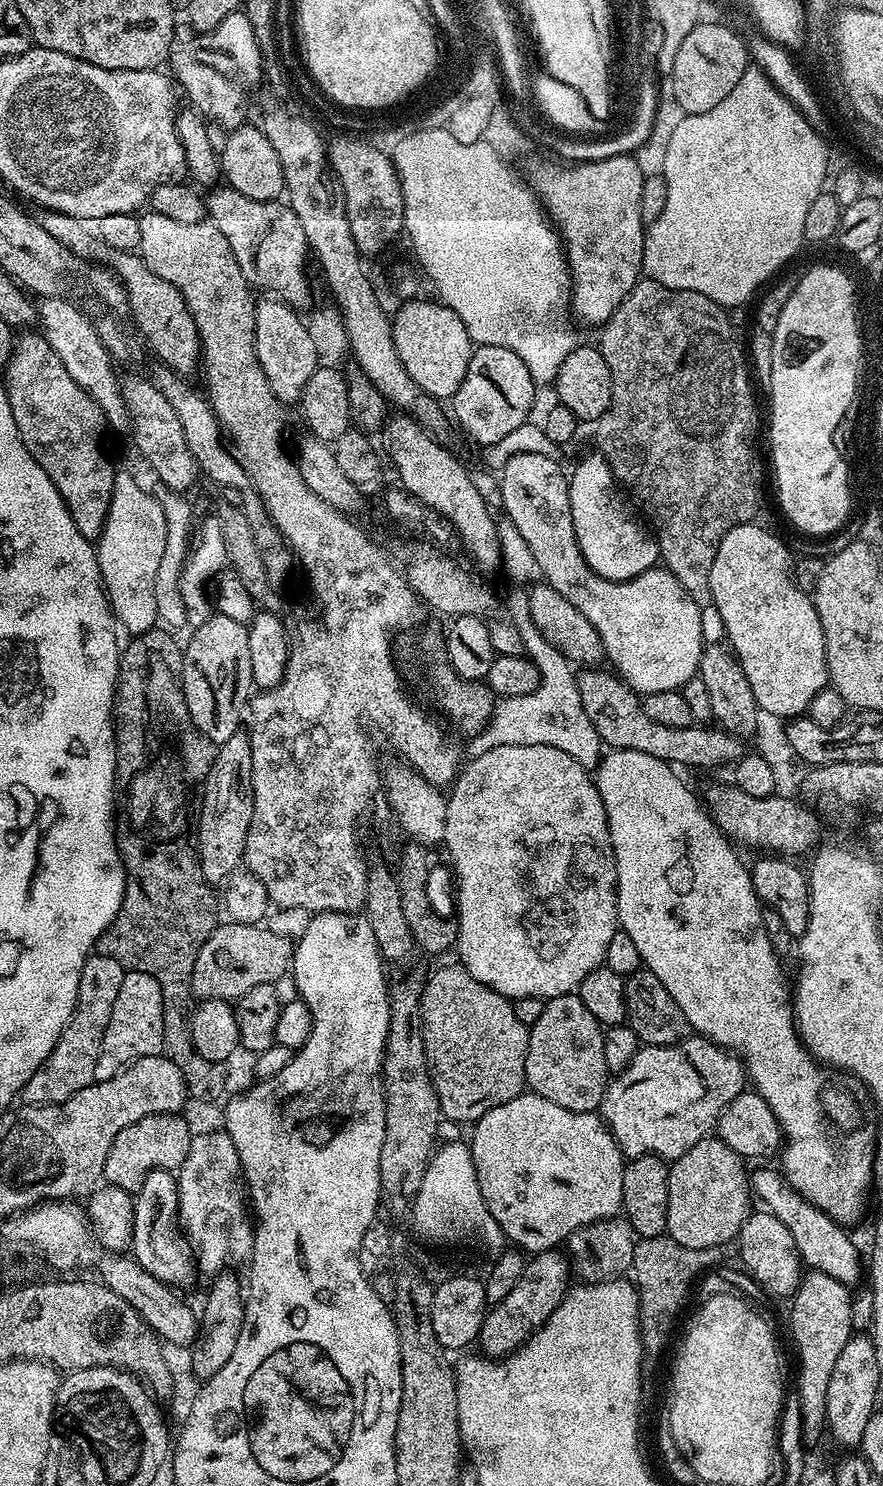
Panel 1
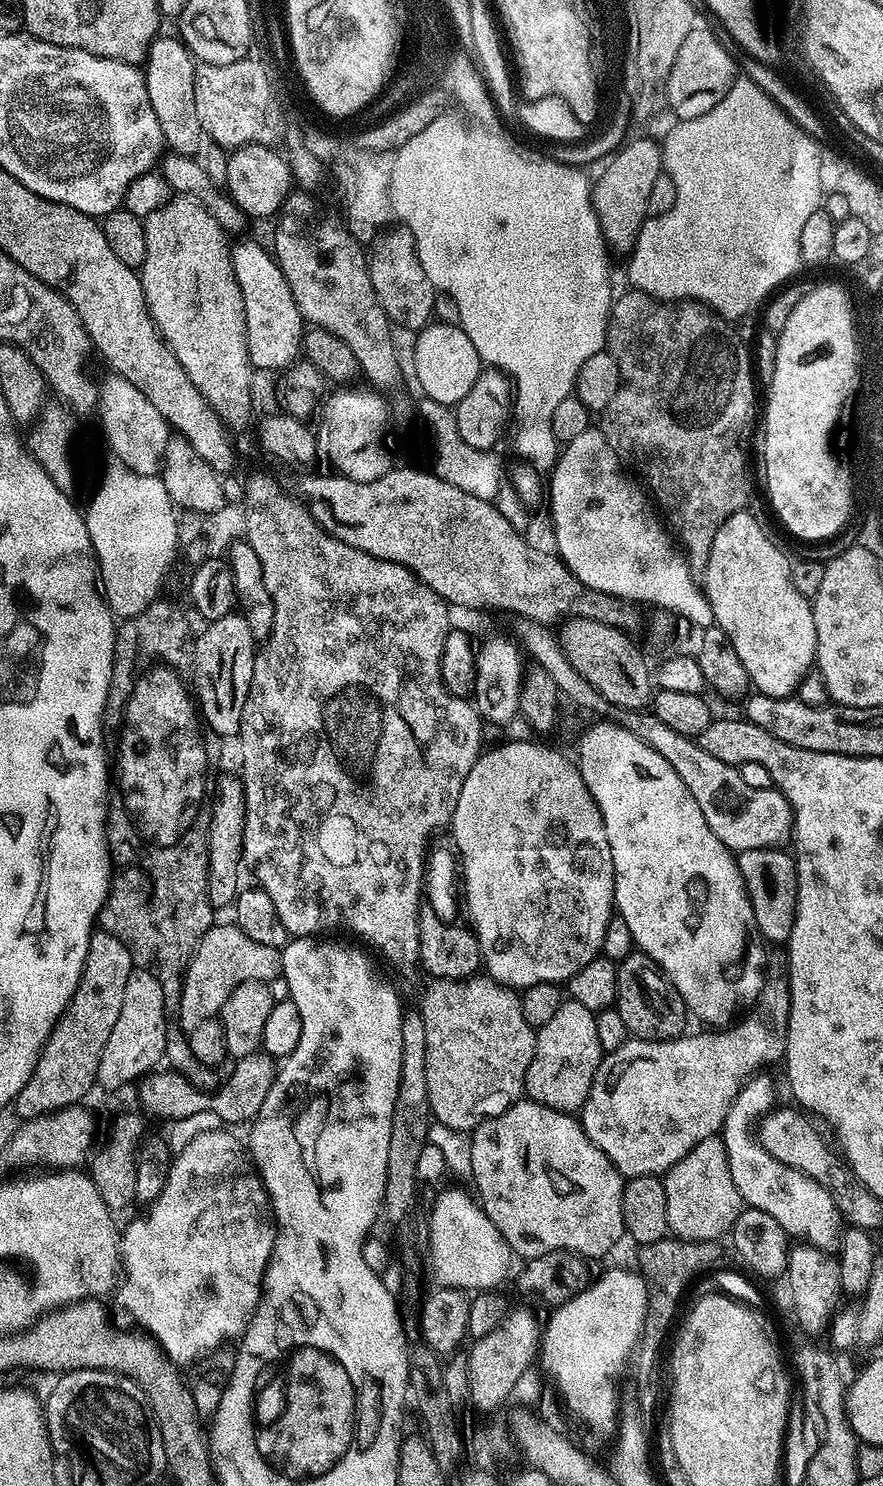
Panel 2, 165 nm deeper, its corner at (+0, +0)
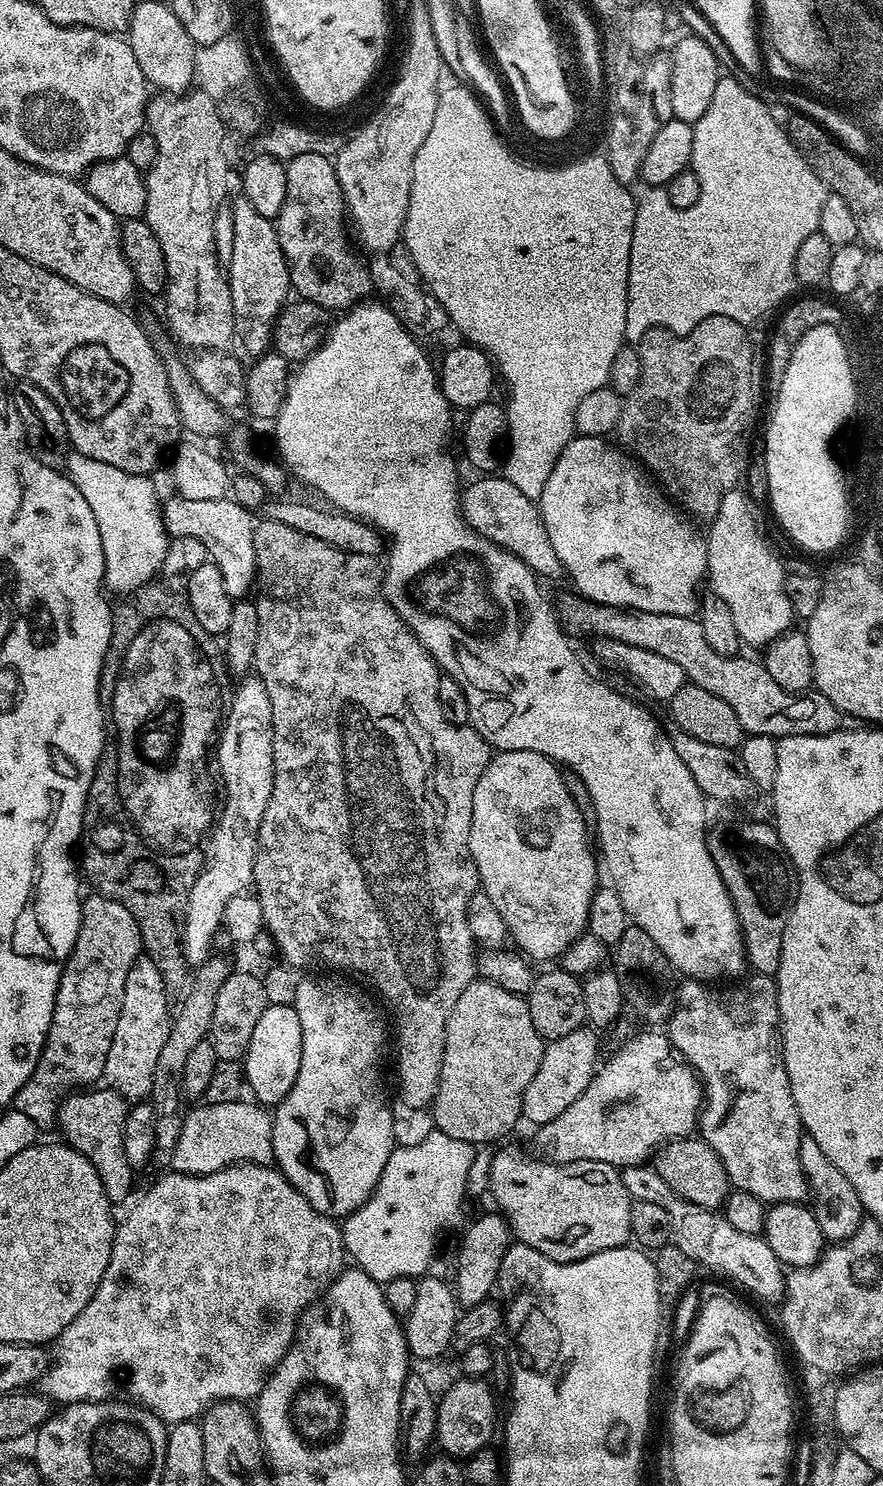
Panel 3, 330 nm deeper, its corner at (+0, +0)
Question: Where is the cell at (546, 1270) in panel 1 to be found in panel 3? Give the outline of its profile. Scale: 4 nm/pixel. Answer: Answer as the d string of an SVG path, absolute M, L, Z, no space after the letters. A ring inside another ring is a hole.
M459 1378L439 1397L436 1414L435 1443L441 1453L453 1458L467 1458L489 1447L492 1431L497 1431L496 1396L484 1378Z

